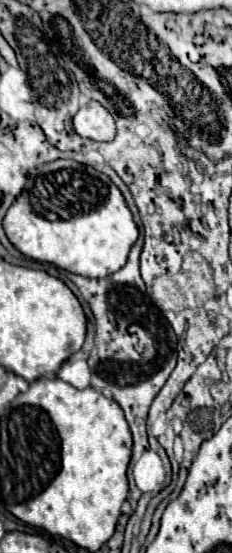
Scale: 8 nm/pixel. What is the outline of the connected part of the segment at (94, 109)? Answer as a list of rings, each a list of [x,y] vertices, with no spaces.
[[[88,100],[74,116],[74,130],[90,140],[112,140],[116,136],[114,118],[110,112],[96,100]]]

